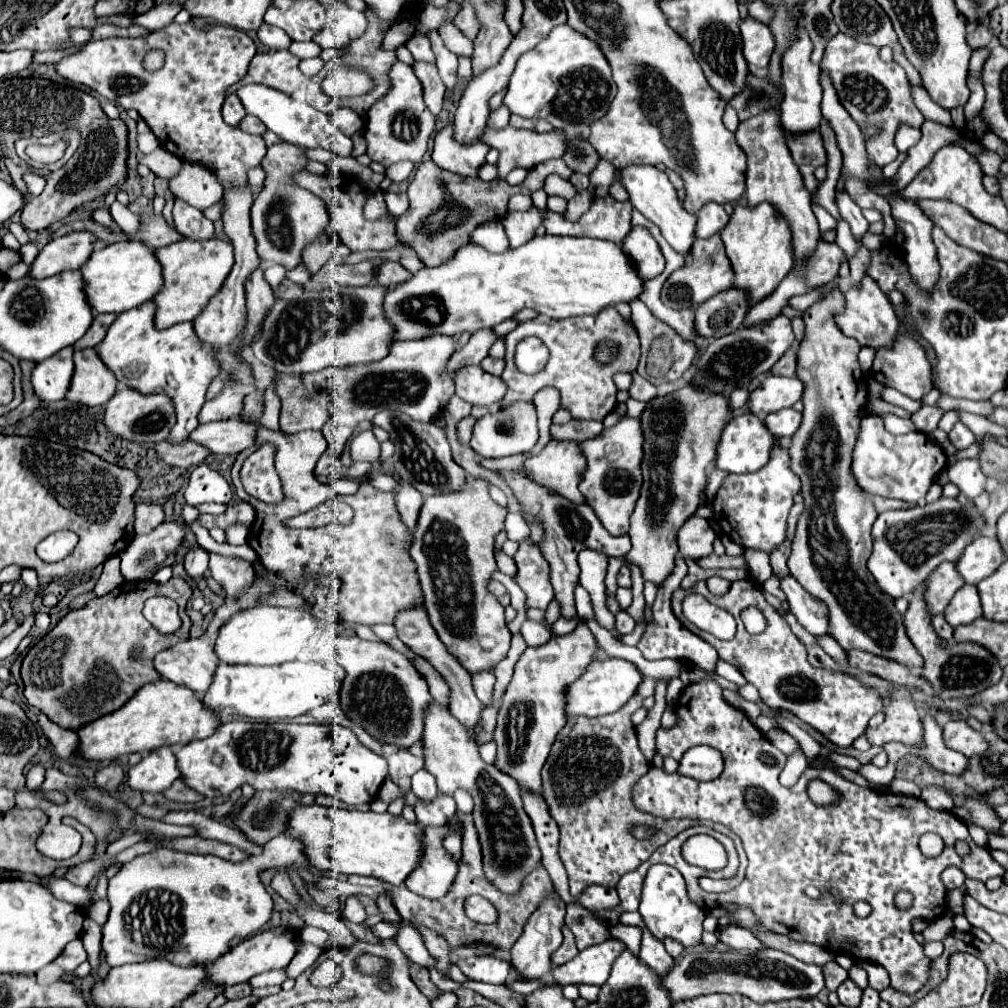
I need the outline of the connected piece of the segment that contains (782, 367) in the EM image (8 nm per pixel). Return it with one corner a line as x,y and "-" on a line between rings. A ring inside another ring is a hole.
791,347
789,351
785,351
785,355
777,361
777,365
773,365
771,373
775,375
785,375
785,377
793,377
797,369
797,349

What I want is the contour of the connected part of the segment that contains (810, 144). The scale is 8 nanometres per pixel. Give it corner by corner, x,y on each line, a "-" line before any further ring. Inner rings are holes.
785,133
785,139
805,181
805,187
811,191
817,189
817,179
813,177
813,171
819,166
827,165
827,153
821,141
821,133
805,133
805,137
789,137
789,133

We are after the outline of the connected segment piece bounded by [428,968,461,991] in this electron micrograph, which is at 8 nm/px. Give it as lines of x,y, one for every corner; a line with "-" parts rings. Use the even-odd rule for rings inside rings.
429,968
428,970
431,981
433,981
433,983
437,983
437,987
439,987
439,989
443,989
443,991
455,991
457,987
461,987
461,985
459,985
459,983
455,983
455,981
445,981
445,977
437,973
437,969

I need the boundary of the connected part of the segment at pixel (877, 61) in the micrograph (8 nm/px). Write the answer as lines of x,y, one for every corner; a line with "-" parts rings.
837,33
831,37
825,49
825,57
821,61
821,69
829,73
841,105
849,111
853,121
857,125
881,125
881,133
877,135
879,141
867,141
867,153
877,165
885,167
891,163
899,151
893,145
895,131
899,129
901,123
909,123
913,127
923,125
923,115
915,107
909,91
909,79
905,71
897,63
885,63
879,57
879,49
873,45
859,43
853,37
845,37
843,33

